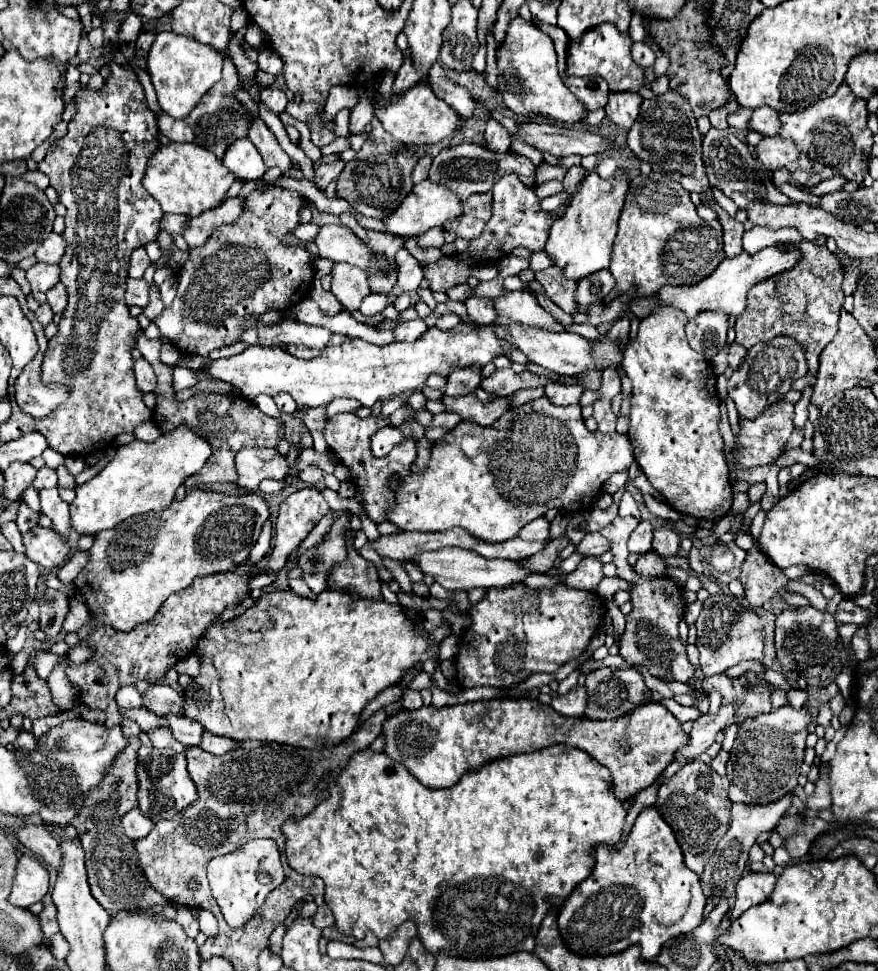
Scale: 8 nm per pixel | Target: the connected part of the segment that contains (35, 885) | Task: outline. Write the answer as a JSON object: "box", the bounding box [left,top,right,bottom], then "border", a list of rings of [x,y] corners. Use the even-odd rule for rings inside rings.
{"box":[8,853,48,907],"border":[[[30,853],[20,855],[16,865],[16,877],[8,901],[16,907],[30,907],[48,893],[48,871]]]}

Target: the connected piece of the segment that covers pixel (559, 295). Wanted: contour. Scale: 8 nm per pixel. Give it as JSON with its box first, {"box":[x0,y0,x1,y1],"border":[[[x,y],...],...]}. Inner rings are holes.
{"box":[536,265,580,315],"border":[[[554,265],[544,269],[544,271],[536,271],[536,279],[542,283],[542,287],[546,289],[546,295],[566,313],[573,315],[580,309],[580,305],[574,299],[574,291],[576,291],[576,281],[566,279],[564,273],[560,273],[560,269],[556,269]]]}

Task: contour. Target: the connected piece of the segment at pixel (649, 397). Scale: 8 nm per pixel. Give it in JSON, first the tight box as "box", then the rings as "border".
{"box":[622,309,732,521],"border":[[[658,309],[650,317],[640,321],[636,339],[630,339],[624,349],[622,369],[632,379],[630,395],[630,431],[634,461],[642,467],[650,485],[666,499],[666,503],[678,513],[692,515],[696,519],[718,521],[730,511],[732,485],[728,479],[728,463],[720,457],[724,441],[718,429],[720,399],[716,393],[716,375],[712,363],[698,351],[694,351],[684,333],[688,317],[676,309]]]}

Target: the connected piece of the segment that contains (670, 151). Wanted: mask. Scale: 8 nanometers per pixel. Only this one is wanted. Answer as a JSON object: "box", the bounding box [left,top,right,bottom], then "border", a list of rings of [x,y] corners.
{"box":[626,91,712,197],"border":[[[666,91],[654,99],[644,99],[640,105],[640,115],[628,131],[626,145],[630,151],[652,165],[654,171],[678,181],[684,189],[706,193],[712,197],[710,185],[706,183],[704,163],[702,163],[702,137],[696,127],[696,119],[692,117],[692,109],[688,109],[688,101],[676,97],[676,93]]]}

